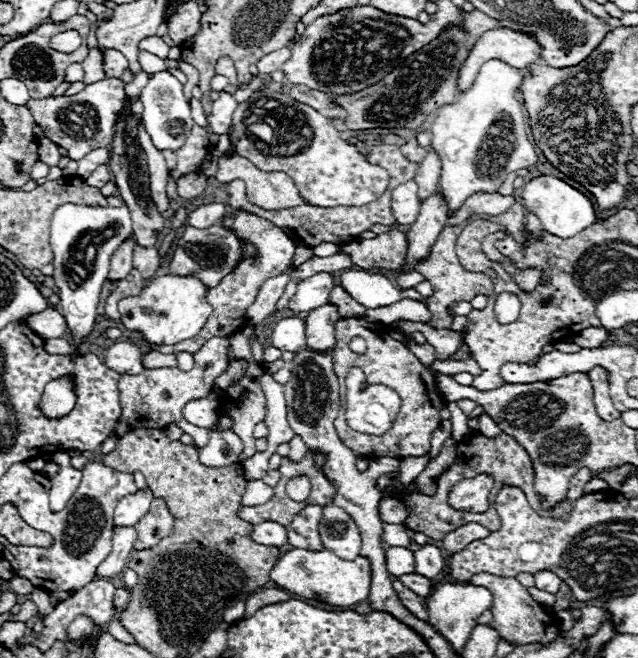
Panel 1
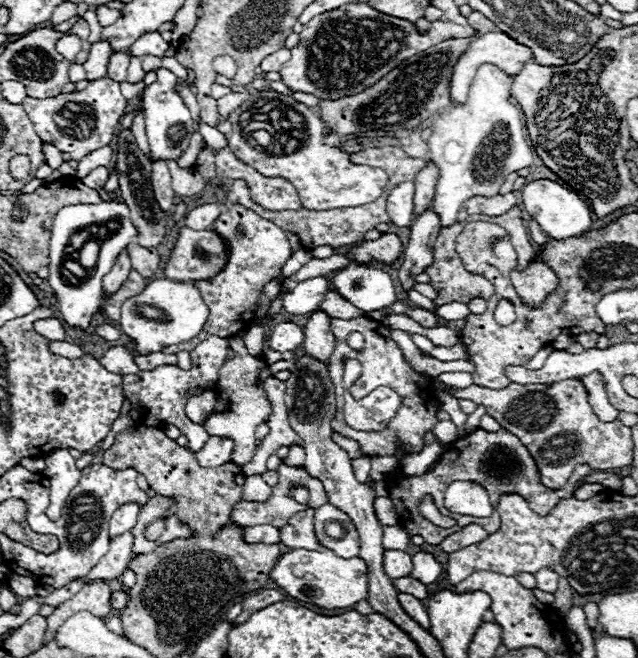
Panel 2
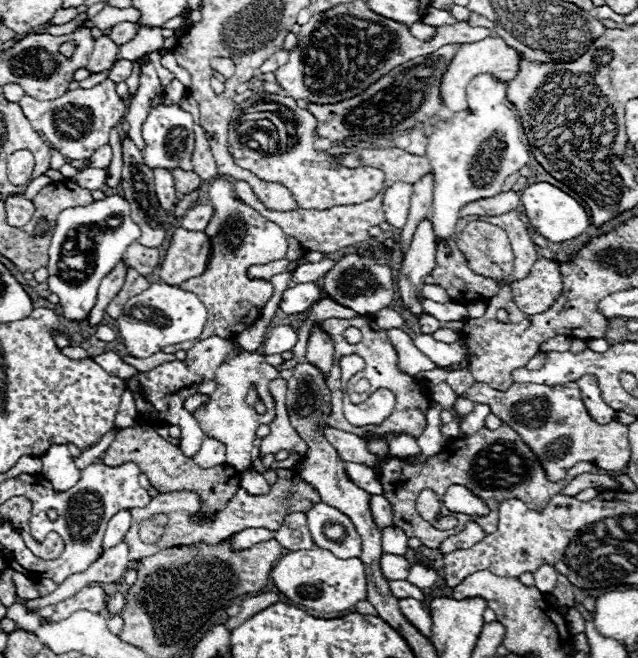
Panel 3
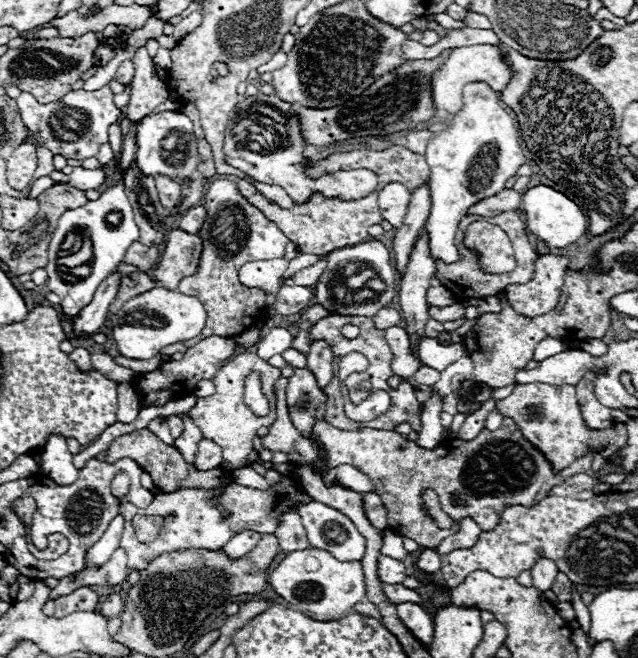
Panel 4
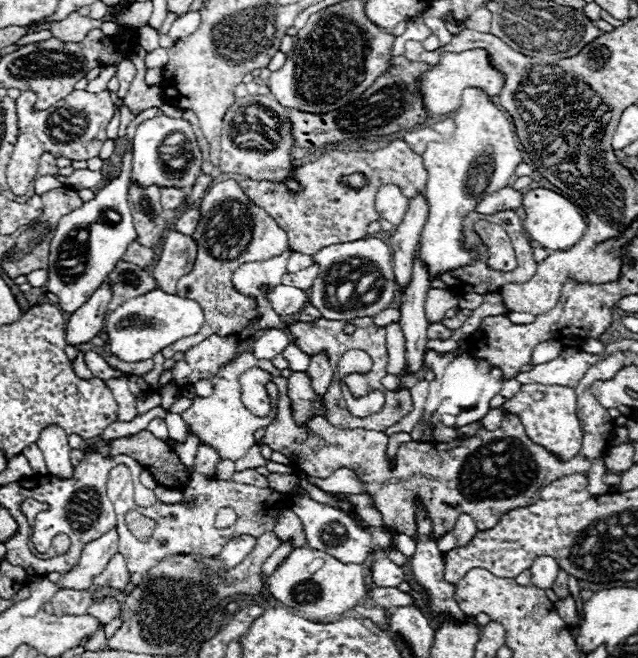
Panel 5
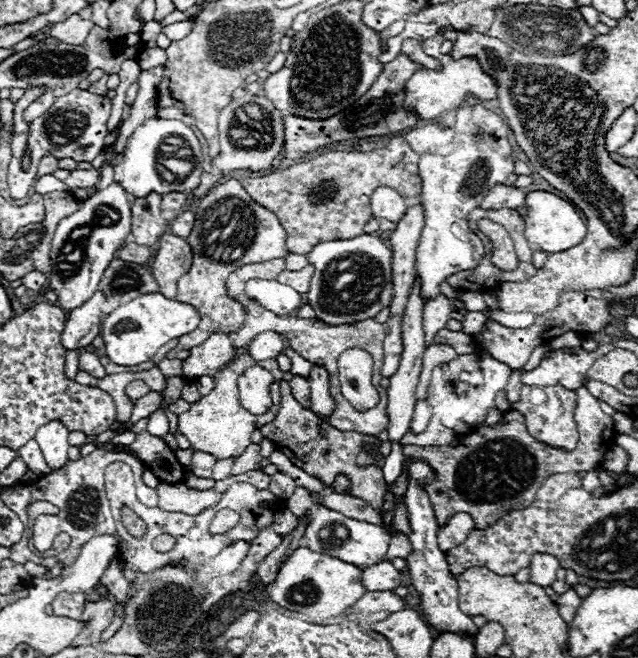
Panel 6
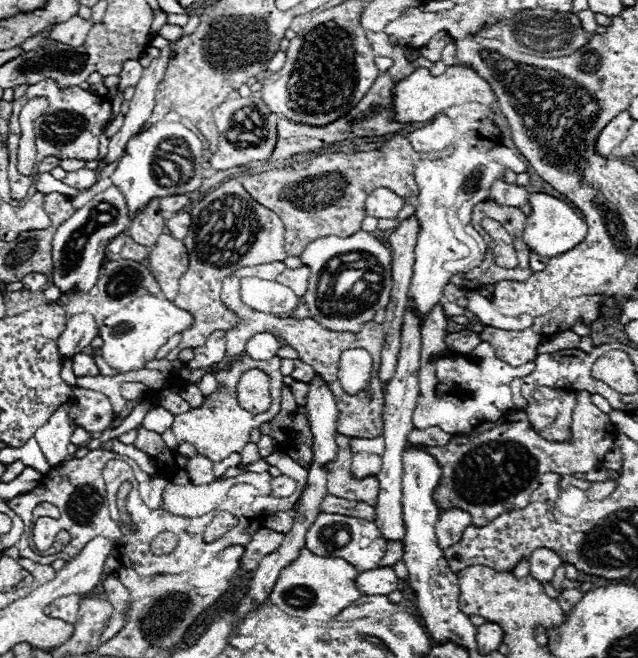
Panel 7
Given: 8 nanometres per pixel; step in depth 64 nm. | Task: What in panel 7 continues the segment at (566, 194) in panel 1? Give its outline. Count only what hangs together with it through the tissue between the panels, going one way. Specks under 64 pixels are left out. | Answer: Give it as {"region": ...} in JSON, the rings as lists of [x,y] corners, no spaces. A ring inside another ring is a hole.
{"region":[[[536,192],[536,194],[530,194],[528,204],[530,204],[530,214],[526,220],[522,240],[528,244],[528,248],[532,252],[540,254],[542,258],[552,258],[552,256],[558,256],[562,252],[568,252],[570,248],[578,246],[584,240],[586,230],[588,230],[586,222],[566,202],[562,202],[554,196]]]}

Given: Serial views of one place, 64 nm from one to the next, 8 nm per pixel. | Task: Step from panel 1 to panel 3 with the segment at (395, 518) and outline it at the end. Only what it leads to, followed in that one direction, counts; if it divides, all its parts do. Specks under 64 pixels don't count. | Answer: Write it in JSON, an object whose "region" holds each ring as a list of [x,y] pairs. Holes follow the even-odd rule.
{"region":[[[378,494],[370,496],[370,512],[380,530],[392,526],[392,508],[384,496],[378,496]]]}

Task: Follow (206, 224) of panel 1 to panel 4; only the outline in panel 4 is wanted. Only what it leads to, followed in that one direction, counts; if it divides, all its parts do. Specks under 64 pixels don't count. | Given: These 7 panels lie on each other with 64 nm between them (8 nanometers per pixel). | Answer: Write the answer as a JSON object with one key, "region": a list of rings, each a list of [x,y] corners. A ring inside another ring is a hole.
{"region":[[[194,206],[194,208],[188,208],[180,220],[178,220],[178,228],[188,232],[188,234],[198,234],[198,230],[202,228],[202,222],[206,218],[206,208],[204,206]]]}

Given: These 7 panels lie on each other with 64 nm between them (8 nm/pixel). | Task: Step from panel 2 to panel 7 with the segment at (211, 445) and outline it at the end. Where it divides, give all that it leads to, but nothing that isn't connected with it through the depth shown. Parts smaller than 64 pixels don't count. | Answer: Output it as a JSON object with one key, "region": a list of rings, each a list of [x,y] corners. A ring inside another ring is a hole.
{"region":[[[198,454],[194,458],[190,458],[186,462],[186,474],[190,478],[192,484],[200,486],[200,484],[210,484],[214,480],[214,470],[212,470],[212,460],[208,460],[206,456]]]}

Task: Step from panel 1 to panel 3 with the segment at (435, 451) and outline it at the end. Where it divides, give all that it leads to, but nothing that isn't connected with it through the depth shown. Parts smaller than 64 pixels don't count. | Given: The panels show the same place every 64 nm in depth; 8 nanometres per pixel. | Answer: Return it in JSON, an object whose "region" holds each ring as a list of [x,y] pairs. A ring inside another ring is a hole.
{"region":[[[454,417],[453,421],[447,424],[442,424],[440,430],[442,435],[446,438],[458,438],[460,435],[460,418]]]}

